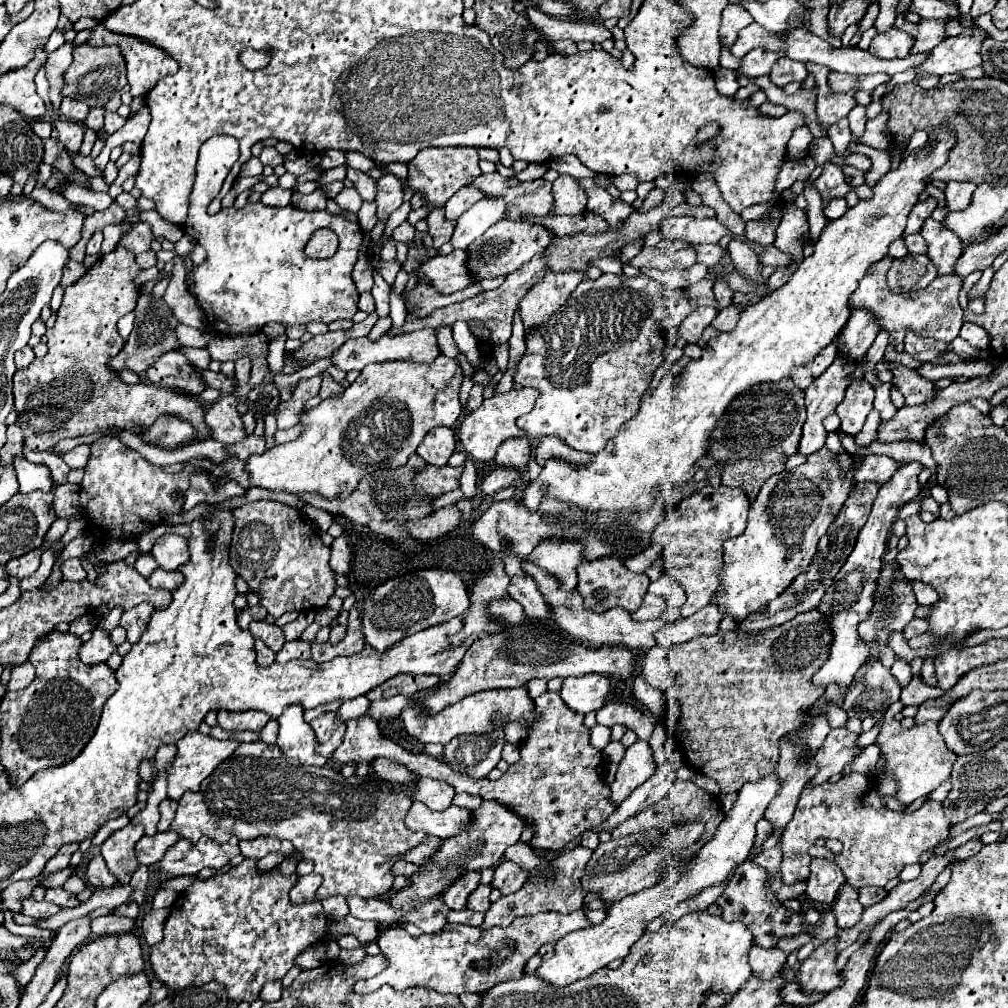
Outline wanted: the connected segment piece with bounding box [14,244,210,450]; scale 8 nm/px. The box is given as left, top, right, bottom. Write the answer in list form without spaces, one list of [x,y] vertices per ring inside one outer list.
[[[116,246],[112,252],[100,256],[100,260],[86,270],[86,274],[72,286],[66,288],[62,306],[58,310],[56,324],[46,330],[48,336],[48,354],[44,358],[36,358],[26,370],[18,370],[14,374],[14,406],[18,410],[18,424],[24,424],[24,442],[32,450],[48,450],[54,444],[58,444],[62,438],[74,438],[82,434],[92,434],[108,428],[120,428],[120,430],[130,430],[138,432],[138,428],[146,428],[154,424],[154,420],[160,414],[176,414],[188,422],[192,422],[198,428],[198,438],[206,440],[210,438],[210,432],[204,428],[204,410],[202,406],[184,394],[178,394],[178,390],[170,388],[160,388],[154,384],[124,384],[118,376],[108,366],[108,360],[114,358],[124,348],[124,340],[120,338],[116,324],[118,320],[132,312],[136,306],[136,300],[140,296],[140,286],[134,284],[134,278],[142,272],[142,268],[136,264],[136,254],[130,252],[124,246]]]

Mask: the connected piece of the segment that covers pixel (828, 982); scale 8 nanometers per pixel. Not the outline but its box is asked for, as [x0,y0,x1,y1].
[798,938,844,994]

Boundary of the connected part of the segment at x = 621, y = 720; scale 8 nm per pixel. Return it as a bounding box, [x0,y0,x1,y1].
[596,702,658,742]

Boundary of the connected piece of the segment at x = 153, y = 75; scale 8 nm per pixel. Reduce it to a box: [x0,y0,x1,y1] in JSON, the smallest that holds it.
[88,24,178,96]

